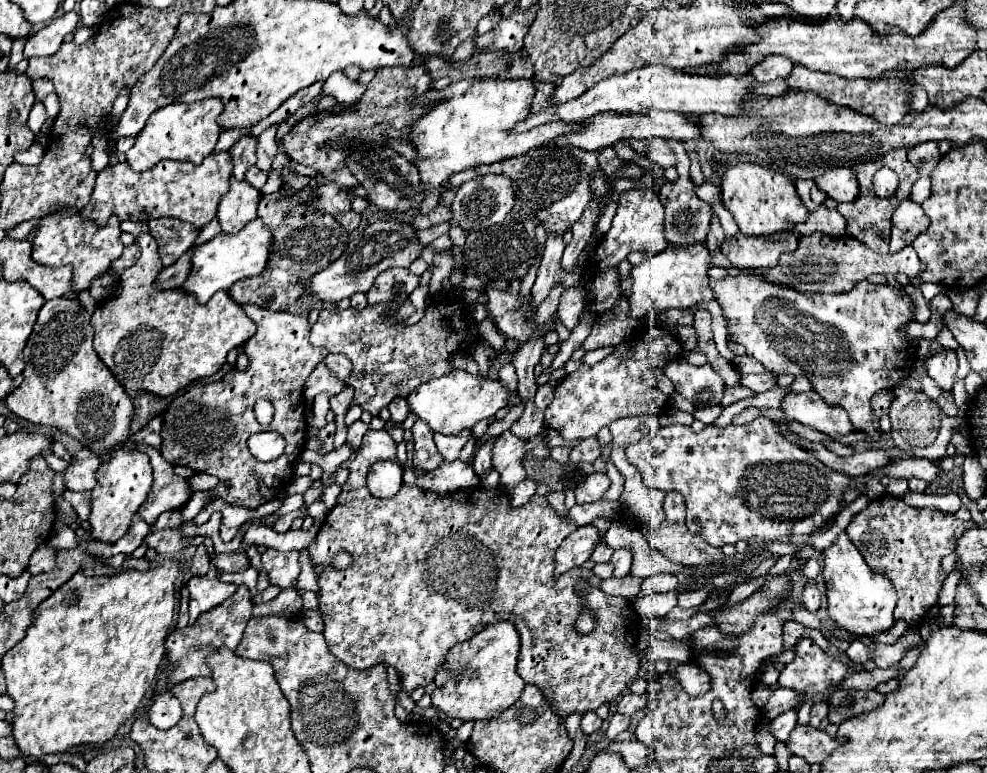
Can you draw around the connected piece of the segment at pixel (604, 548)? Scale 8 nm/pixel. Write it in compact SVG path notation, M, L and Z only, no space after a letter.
M602 540L602 542L594 548L594 552L592 552L590 560L592 560L592 562L596 562L596 564L598 564L598 562L608 562L612 554L614 554L614 550L612 550L612 548Z

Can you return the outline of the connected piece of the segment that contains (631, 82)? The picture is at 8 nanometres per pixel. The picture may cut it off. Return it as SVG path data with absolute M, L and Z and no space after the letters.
M652 64L644 66L626 74L616 74L600 80L594 88L584 92L582 96L564 102L564 104L554 104L544 112L530 114L528 120L518 122L516 132L530 130L538 124L546 122L582 122L594 114L600 112L616 112L616 114L644 114L650 110L666 110L666 112L688 112L688 114L704 114L704 112L718 112L718 114L738 114L740 106L744 104L744 98L750 96L748 92L748 82L750 74L746 76L698 76L698 74L686 74L672 70L668 66Z

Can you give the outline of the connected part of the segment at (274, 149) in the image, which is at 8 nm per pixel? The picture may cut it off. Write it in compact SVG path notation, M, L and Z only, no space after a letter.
M270 126L266 128L260 136L258 136L258 150L256 150L256 156L258 156L258 162L256 166L270 174L272 170L272 160L274 156L278 154L278 144L276 144L276 126Z

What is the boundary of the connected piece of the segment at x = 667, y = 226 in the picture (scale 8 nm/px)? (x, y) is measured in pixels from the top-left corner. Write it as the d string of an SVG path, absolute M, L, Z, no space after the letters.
M678 170L680 178L674 184L664 184L660 190L660 200L666 208L666 220L664 220L664 234L670 246L692 246L692 242L706 242L710 222L712 222L712 208L708 202L700 200L688 182L688 170Z

